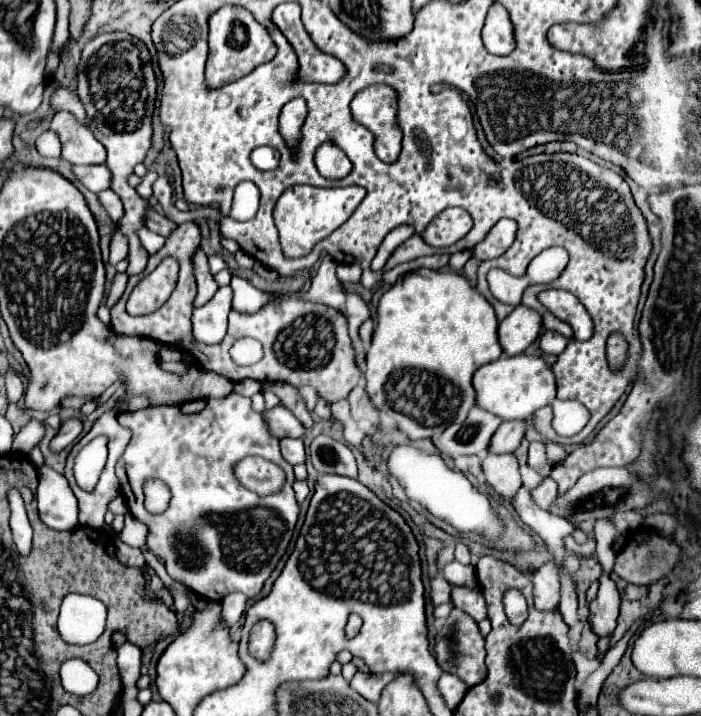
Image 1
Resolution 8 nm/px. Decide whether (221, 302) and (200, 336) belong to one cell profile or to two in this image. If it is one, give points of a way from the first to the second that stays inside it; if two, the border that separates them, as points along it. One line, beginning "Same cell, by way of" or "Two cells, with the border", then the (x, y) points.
Same cell, by way of (209, 332)

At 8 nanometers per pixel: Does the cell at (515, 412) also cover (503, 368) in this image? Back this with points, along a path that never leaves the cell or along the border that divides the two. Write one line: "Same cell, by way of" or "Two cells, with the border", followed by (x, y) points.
Same cell, by way of (509, 390)

